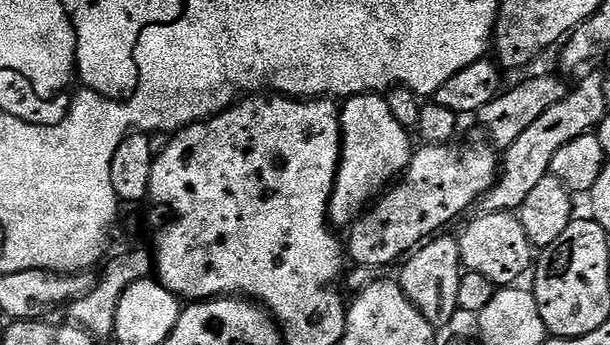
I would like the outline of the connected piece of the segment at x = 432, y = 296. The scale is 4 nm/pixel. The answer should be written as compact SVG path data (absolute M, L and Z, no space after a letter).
M433 236L427 242L416 247L399 267L398 281L402 292L426 316L426 320L434 328L448 326L455 320L460 310L458 304L458 284L462 273L460 260L460 244L455 237Z

